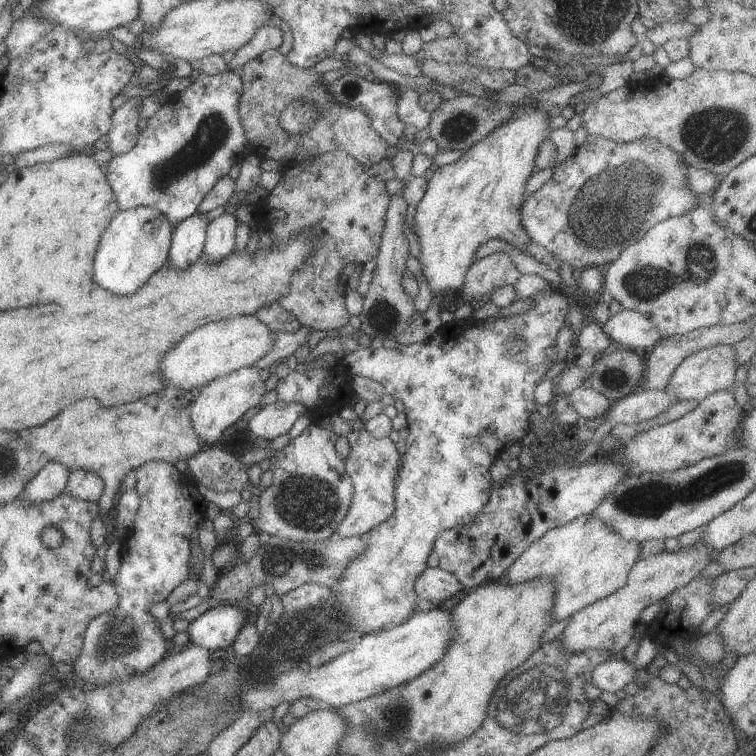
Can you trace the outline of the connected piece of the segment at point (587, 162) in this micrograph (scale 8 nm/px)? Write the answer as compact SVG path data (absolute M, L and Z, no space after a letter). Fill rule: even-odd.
M590 137L587 142L582 144L580 148L576 148L576 151L564 160L560 166L554 170L552 178L542 188L536 191L534 194L527 195L524 198L524 204L520 208L520 222L524 226L524 232L528 232L530 240L537 243L540 247L544 247L548 252L549 262L553 265L560 263L567 263L574 268L574 272L579 272L582 268L587 267L598 267L604 269L609 266L613 261L620 258L620 254L624 252L624 248L628 248L630 244L636 244L638 240L644 238L644 234L656 226L660 222L667 220L674 216L682 216L692 210L692 208L698 208L701 204L699 194L695 194L690 190L688 182L686 182L686 174L688 173L689 166L684 164L684 160L677 155L676 152L672 151L668 147L664 147L664 144L658 142L658 140L634 140L630 144L616 144L612 140L606 140L602 137Z

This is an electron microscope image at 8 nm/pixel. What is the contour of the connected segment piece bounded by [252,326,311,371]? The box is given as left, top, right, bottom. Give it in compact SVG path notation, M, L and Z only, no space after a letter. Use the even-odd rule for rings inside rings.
M301 326L297 332L275 332L272 350L264 358L260 358L256 364L252 364L252 368L259 368L266 371L267 368L278 360L282 360L283 358L293 359L294 352L302 344L308 343L308 333L310 331L309 328Z

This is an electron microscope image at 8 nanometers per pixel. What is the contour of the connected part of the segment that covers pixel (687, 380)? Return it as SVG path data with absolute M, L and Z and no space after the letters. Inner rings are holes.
M715 345L684 358L682 364L672 372L672 378L668 380L665 389L672 392L672 396L676 398L675 403L692 399L700 402L710 396L712 392L729 391L728 388L736 380L738 368L734 345Z

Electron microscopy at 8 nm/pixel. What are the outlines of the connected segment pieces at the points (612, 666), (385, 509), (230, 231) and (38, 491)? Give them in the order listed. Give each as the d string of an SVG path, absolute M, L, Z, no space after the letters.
M609 659L606 662L600 662L590 674L591 686L596 687L598 692L608 691L622 695L635 689L636 670L636 666L625 659Z
M368 430L351 431L347 435L350 441L350 456L345 461L346 472L353 483L354 495L350 502L348 514L336 528L340 538L365 536L376 524L388 520L394 512L396 476L400 469L402 456L396 449L396 444L389 437L374 438Z
M227 214L214 219L207 229L207 238L203 255L210 262L222 262L222 258L234 252L238 220L234 214Z
M50 462L44 466L36 477L24 488L21 497L28 502L40 504L40 502L48 502L54 500L56 496L64 493L66 482L70 471L57 462Z

